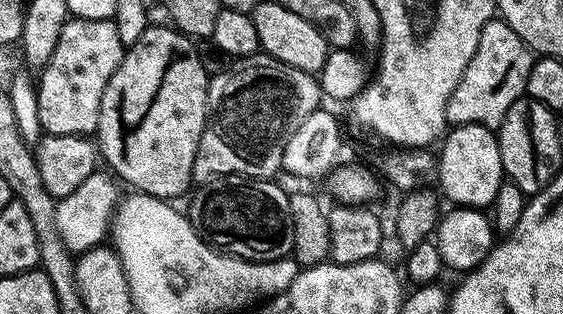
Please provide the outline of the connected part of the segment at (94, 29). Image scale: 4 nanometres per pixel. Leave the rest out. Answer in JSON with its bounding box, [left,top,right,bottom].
[37,19,125,137]

